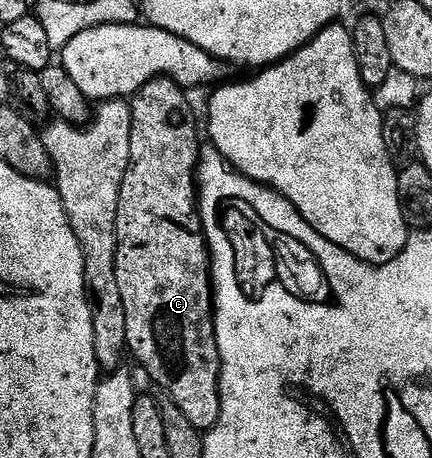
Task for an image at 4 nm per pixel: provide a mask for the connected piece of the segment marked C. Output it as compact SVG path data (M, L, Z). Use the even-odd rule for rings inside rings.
M157 77L154 81L150 81L146 85L142 85L142 89L131 100L132 104L132 132L130 133L130 165L126 177L122 181L122 193L118 197L118 253L116 254L116 276L118 277L118 290L122 293L122 309L126 309L126 341L128 342L127 350L130 355L137 359L144 366L144 371L164 390L163 394L174 401L174 405L178 405L178 409L182 409L183 415L190 420L190 425L194 425L194 429L198 429L202 433L206 433L218 421L220 416L220 354L218 353L218 341L216 340L216 316L214 314L214 296L212 294L212 261L208 258L208 243L204 240L204 227L200 224L200 212L198 210L198 184L196 182L196 166L200 164L200 148L202 140L196 132L196 119L192 116L192 107L188 104L185 88L180 87L173 79L165 79Z

